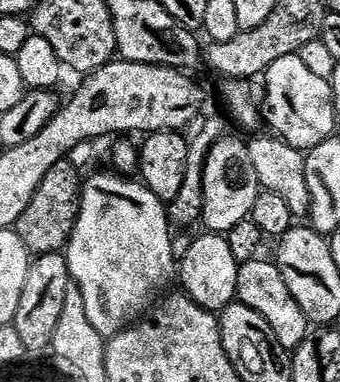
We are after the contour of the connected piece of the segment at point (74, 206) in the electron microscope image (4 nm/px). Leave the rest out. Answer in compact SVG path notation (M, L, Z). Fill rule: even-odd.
M68 161L53 165L49 173L41 181L41 185L33 193L33 201L29 201L29 209L21 213L17 230L21 241L25 241L27 250L40 255L54 255L62 252L71 240L75 222L79 220L79 200L83 193L84 180L81 171Z

